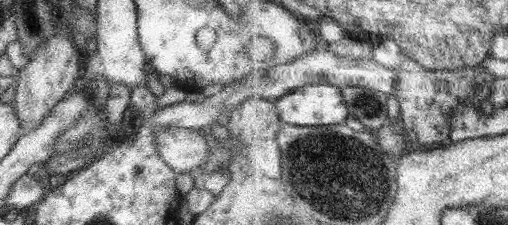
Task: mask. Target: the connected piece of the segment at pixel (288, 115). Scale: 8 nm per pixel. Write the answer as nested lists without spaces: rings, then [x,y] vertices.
[[[330,84],[295,88],[276,100],[280,120],[296,126],[344,124],[350,111],[341,89]]]

